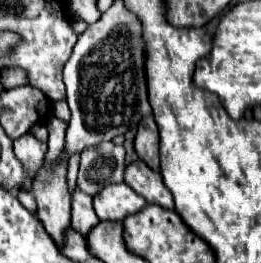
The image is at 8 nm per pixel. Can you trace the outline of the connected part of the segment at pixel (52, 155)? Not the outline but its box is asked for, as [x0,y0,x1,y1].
[45,118,67,162]

